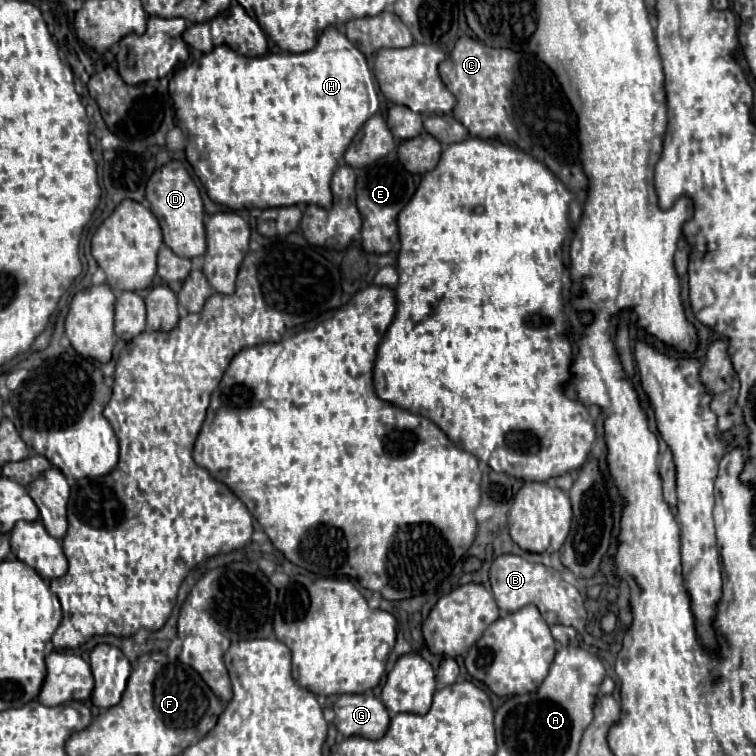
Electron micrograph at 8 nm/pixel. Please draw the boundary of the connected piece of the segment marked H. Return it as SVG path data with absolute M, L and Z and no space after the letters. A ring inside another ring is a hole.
M328 26L322 36L318 38L318 44L302 54L264 54L258 58L240 56L234 50L230 50L226 44L216 46L210 54L204 54L198 62L186 65L174 72L169 81L169 93L173 100L175 116L182 126L178 126L183 132L186 144L186 160L192 164L196 176L204 184L210 200L228 206L230 210L239 212L252 208L274 208L274 206L294 206L294 204L316 204L320 208L332 206L332 190L330 180L340 164L348 144L360 130L360 126L379 110L379 98L377 84L371 73L365 56L350 44L350 40L338 32L334 26Z

